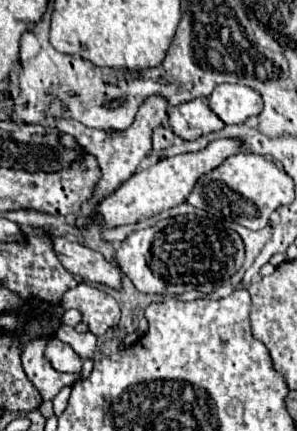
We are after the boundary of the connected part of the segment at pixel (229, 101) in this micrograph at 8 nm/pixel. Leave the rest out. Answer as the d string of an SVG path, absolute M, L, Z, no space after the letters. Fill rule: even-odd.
M219 84L209 96L209 106L225 124L243 124L247 118L261 112L263 102L249 86Z

